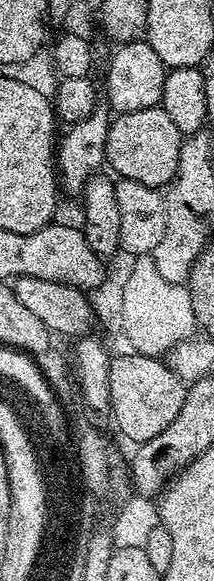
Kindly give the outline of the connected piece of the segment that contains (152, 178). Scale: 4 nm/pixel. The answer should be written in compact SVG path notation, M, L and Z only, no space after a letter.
M161 105L152 108L140 108L140 112L128 112L118 114L113 119L108 128L108 140L106 141L106 161L107 167L111 166L115 170L118 178L136 180L145 186L157 186L159 188L169 187L170 181L174 178L176 168L180 164L180 152L184 135L172 124L172 116L162 110Z

